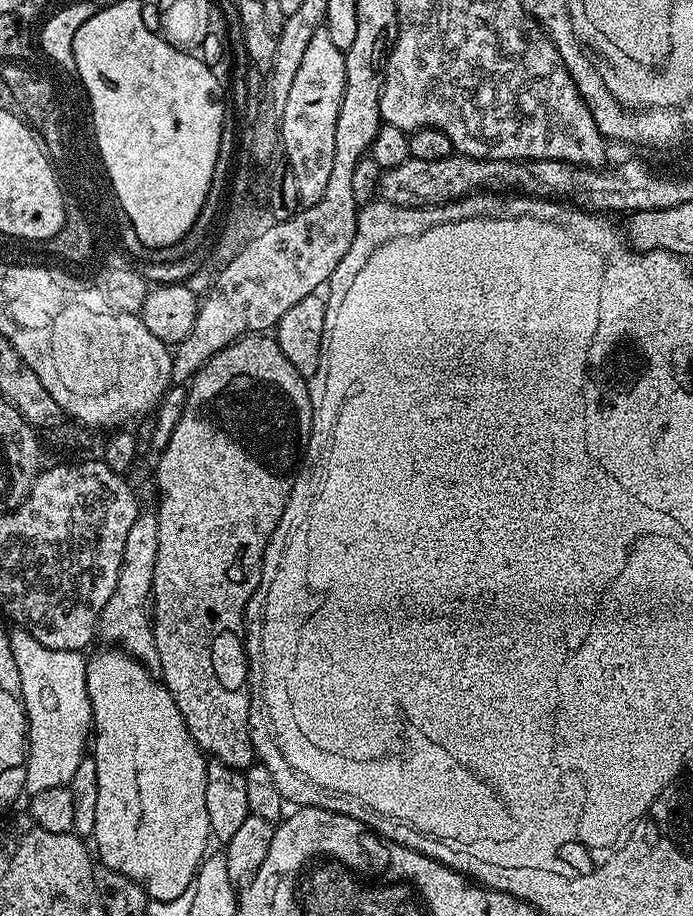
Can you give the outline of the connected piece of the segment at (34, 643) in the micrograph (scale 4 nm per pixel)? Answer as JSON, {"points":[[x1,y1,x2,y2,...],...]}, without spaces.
{"points":[[17,627,15,631,8,641,18,666,24,709,28,715,24,792,35,794,67,786,70,778,74,778,78,762,86,755,84,747,87,744,89,747,93,727,92,703,88,700,90,664,84,652,50,650,50,646,42,646,42,642,24,628]]}

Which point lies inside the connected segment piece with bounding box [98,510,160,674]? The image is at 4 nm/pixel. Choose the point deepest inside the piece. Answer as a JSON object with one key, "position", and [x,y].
{"position":[125,622]}

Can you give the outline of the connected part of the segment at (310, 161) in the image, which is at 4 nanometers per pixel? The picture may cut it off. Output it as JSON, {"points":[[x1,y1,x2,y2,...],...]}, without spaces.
{"points":[[322,27,310,38,302,66,290,86,286,111,280,123,282,155,288,161,298,185,298,198,303,207,309,208,322,198,330,169,334,166,334,130,338,126,338,110,342,106,342,94,346,86,344,53,334,46,330,34]]}

